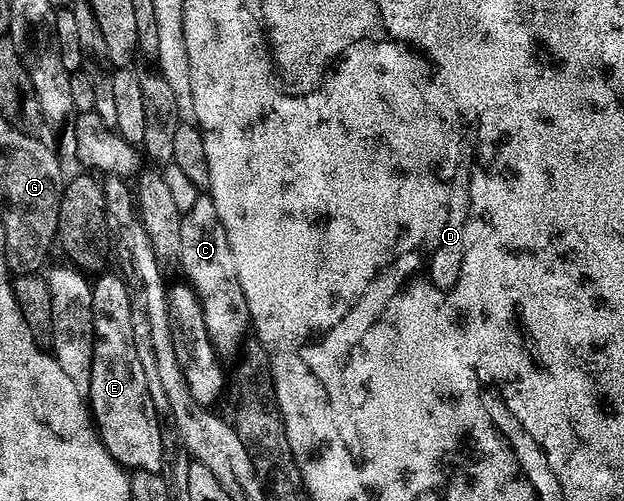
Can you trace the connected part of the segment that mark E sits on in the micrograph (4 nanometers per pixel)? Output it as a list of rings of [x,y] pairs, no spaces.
[[[99,272],[90,286],[94,316],[94,350],[88,394],[90,416],[98,431],[98,440],[123,469],[162,473],[164,443],[160,439],[156,407],[152,407],[152,395],[148,395],[152,381],[147,366],[146,369],[142,366],[142,357],[134,342],[134,309],[130,306],[130,289],[110,272]]]

